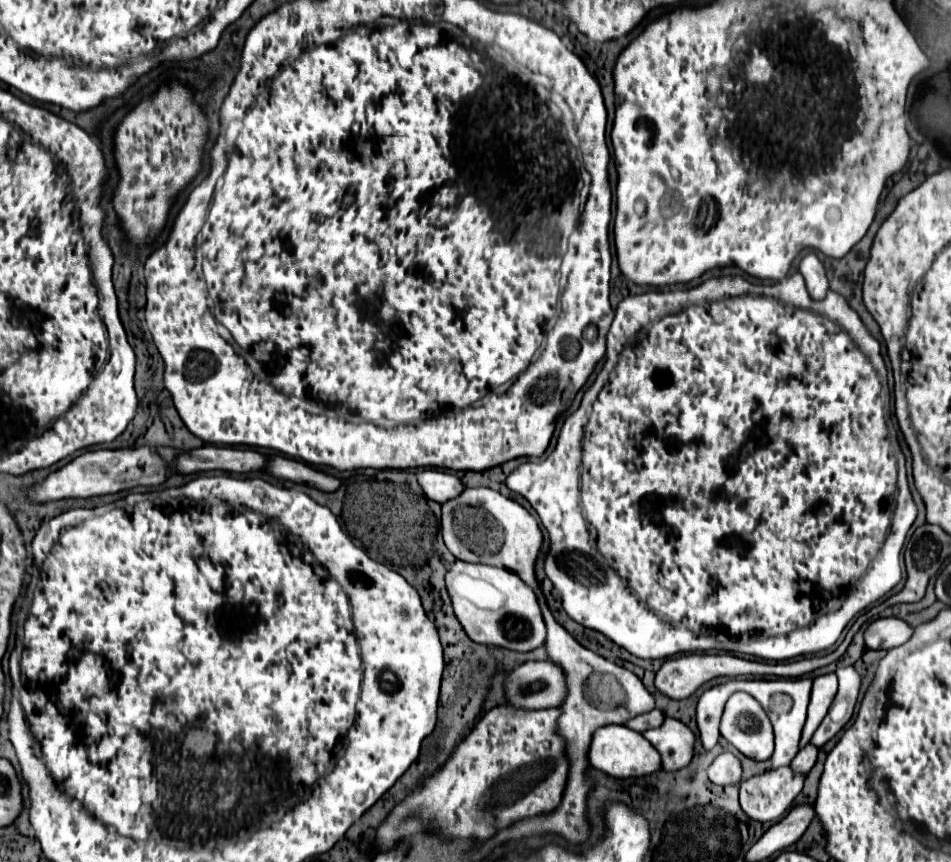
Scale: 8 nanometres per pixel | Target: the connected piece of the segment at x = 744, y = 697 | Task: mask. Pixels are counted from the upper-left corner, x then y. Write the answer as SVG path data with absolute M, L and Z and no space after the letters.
M734 693L728 699L720 723L720 735L754 761L766 761L774 751L770 719L760 703L748 693Z

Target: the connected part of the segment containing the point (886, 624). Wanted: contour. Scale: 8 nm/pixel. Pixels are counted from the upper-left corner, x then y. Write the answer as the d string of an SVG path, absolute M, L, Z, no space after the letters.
M898 617L876 619L864 631L866 649L892 649L912 637L912 627Z

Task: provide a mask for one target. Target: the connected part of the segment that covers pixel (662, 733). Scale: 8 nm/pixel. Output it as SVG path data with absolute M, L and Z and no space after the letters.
M666 717L660 727L648 729L642 735L660 753L662 769L676 771L690 763L694 749L694 733L682 721Z

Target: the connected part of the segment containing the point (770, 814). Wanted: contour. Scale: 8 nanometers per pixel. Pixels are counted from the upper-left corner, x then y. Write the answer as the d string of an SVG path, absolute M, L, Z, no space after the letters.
M780 767L756 775L740 785L742 811L756 821L778 821L802 791L804 775L792 773L790 767Z

